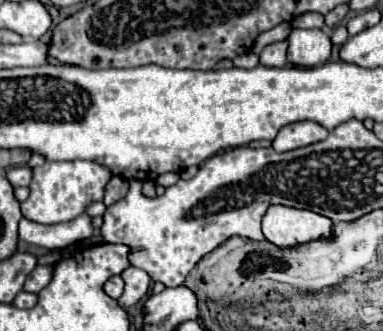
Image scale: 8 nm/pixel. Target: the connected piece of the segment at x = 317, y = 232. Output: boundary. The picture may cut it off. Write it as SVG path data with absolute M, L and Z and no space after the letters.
M271 205L263 215L263 235L277 247L295 247L331 235L333 221L309 209Z

